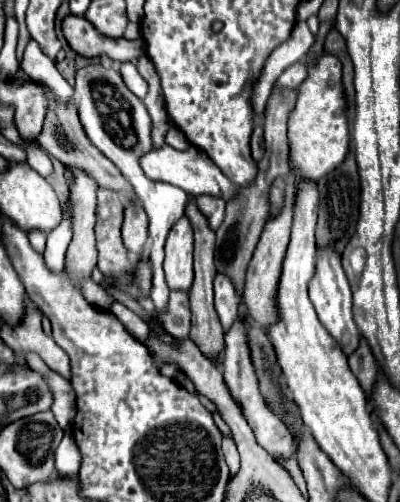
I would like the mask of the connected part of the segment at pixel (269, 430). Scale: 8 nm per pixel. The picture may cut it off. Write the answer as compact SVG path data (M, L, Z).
M240 319L234 321L228 335L224 335L226 349L224 349L224 379L228 383L228 389L232 391L232 397L236 403L240 403L240 409L244 411L244 417L252 431L256 433L258 443L278 461L278 457L290 457L292 455L292 439L284 439L284 427L280 427L280 421L272 415L268 407L264 407L264 401L260 399L260 389L256 387L256 375L252 371L252 361L248 359L248 347L244 343L244 331L240 331Z

